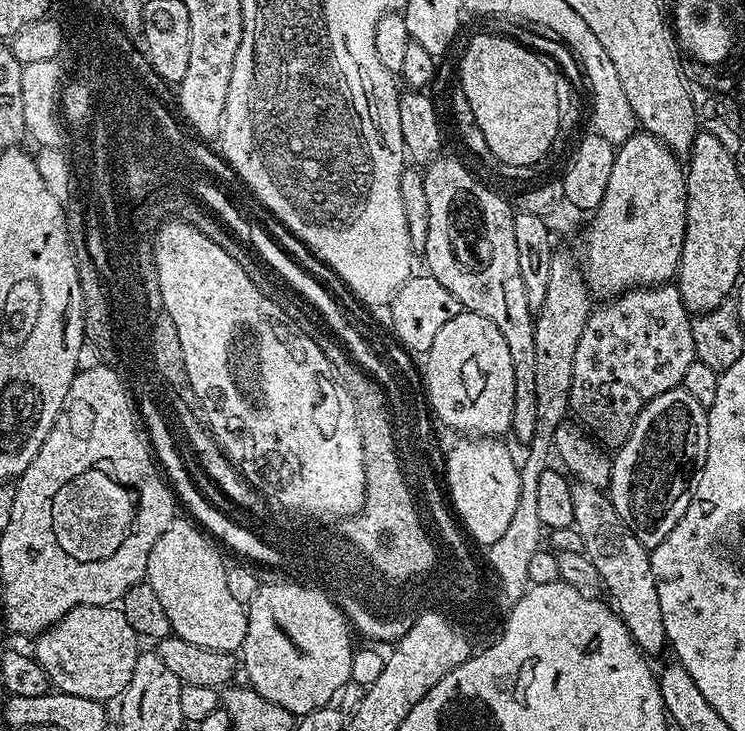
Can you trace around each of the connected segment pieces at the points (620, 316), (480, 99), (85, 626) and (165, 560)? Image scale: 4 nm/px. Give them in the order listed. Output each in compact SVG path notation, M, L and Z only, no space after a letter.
M675 283L657 284L651 288L629 288L618 296L605 299L601 306L593 307L582 338L578 338L578 350L574 350L574 382L570 382L571 415L605 449L621 448L634 430L638 414L658 394L683 385L686 366L696 360L693 317L682 302L682 294Z
M476 36L468 44L460 60L458 87L465 92L474 118L486 136L487 145L501 165L539 165L540 159L553 151L553 134L556 132L556 87L554 78L548 76L548 68L540 60L532 60L531 47L523 48L504 36Z
M83 604L70 610L57 624L39 633L34 643L34 657L55 691L101 702L123 696L142 651L141 637L126 622L124 611L102 604Z
M177 518L150 550L146 583L158 594L175 635L206 650L236 654L244 647L248 614L245 605L238 603L226 587L228 568L219 551L191 519Z

